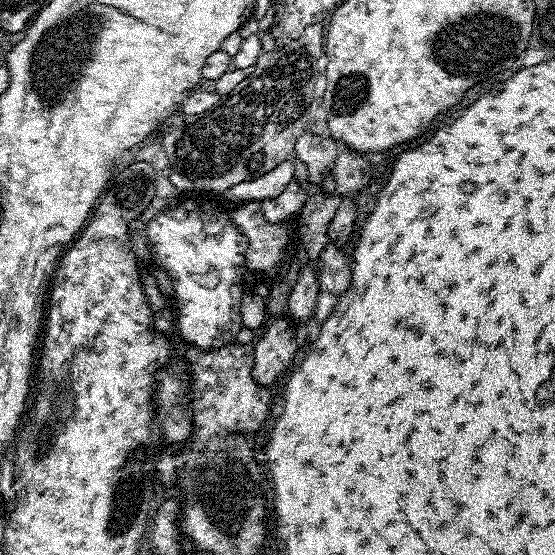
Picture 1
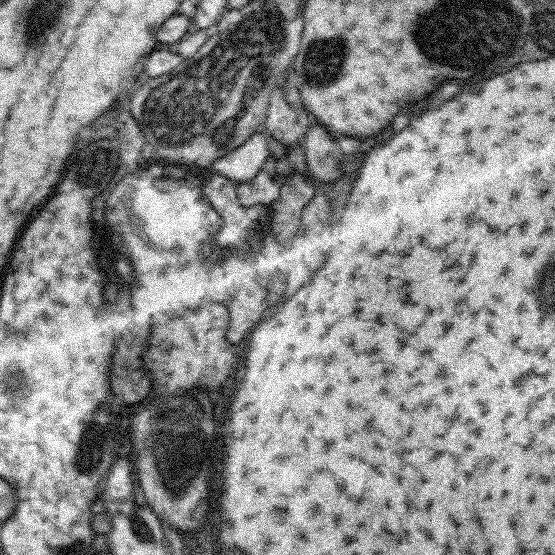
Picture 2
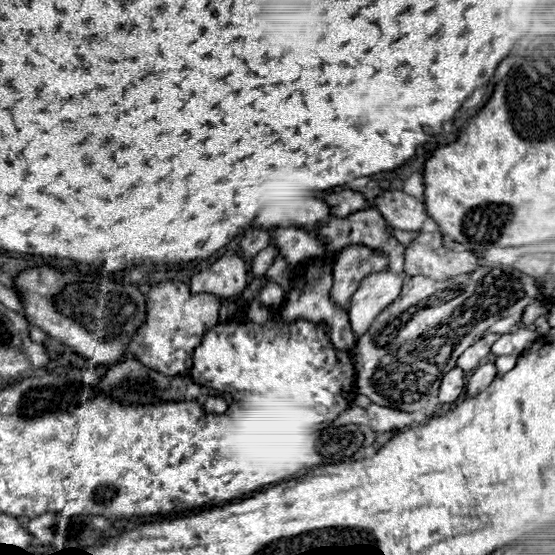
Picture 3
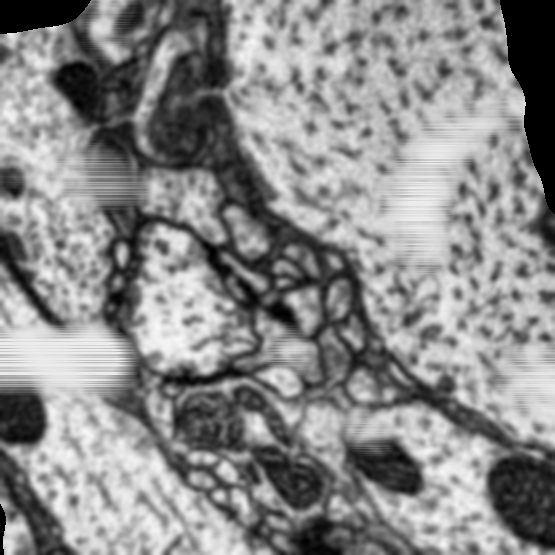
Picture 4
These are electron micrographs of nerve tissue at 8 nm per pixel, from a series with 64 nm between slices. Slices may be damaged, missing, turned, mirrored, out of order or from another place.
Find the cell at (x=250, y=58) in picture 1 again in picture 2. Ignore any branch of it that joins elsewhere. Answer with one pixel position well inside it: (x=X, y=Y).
(x=213, y=7)

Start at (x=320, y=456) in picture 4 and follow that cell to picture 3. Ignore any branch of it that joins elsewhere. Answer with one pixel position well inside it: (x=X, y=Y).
(x=426, y=256)

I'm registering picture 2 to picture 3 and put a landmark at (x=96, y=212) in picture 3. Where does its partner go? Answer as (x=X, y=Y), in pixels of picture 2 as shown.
(x=286, y=451)

